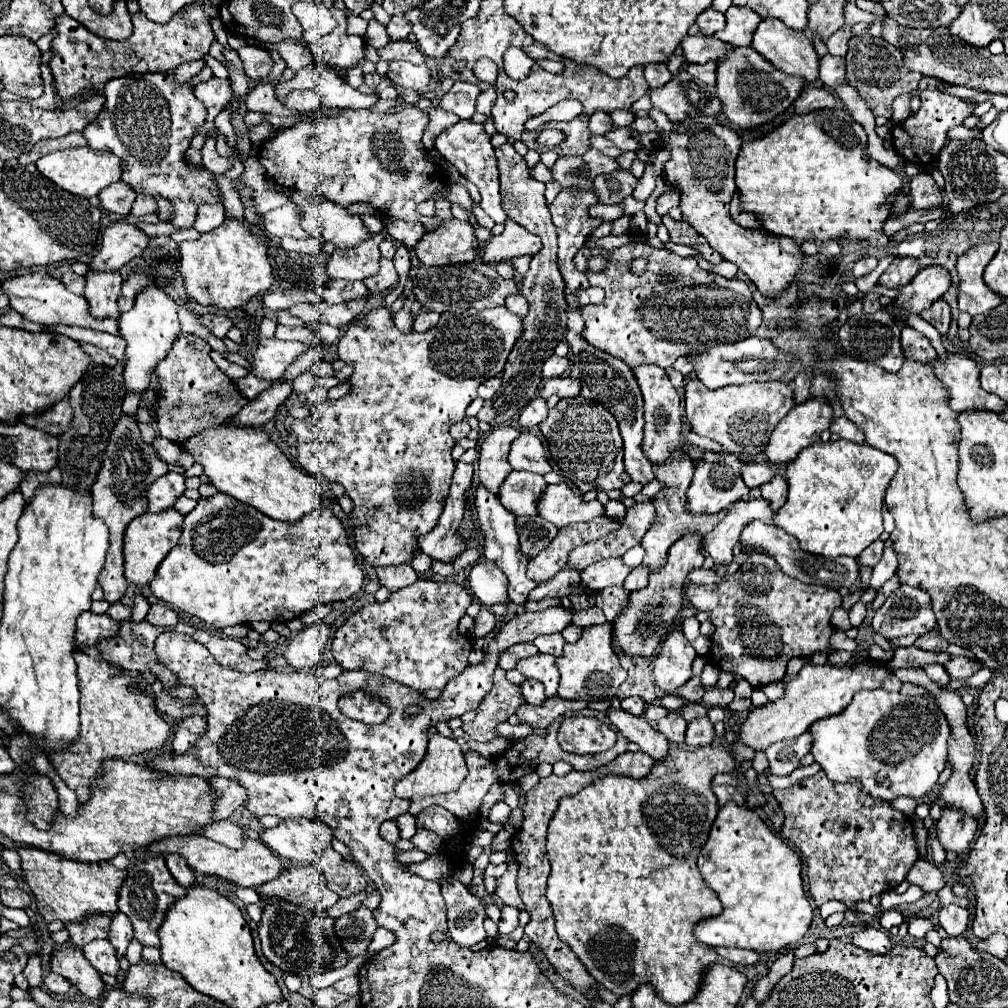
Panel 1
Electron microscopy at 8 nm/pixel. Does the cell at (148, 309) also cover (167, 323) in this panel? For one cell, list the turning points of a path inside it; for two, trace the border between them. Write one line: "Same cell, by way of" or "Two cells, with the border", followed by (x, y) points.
Same cell, by way of (158, 319)

